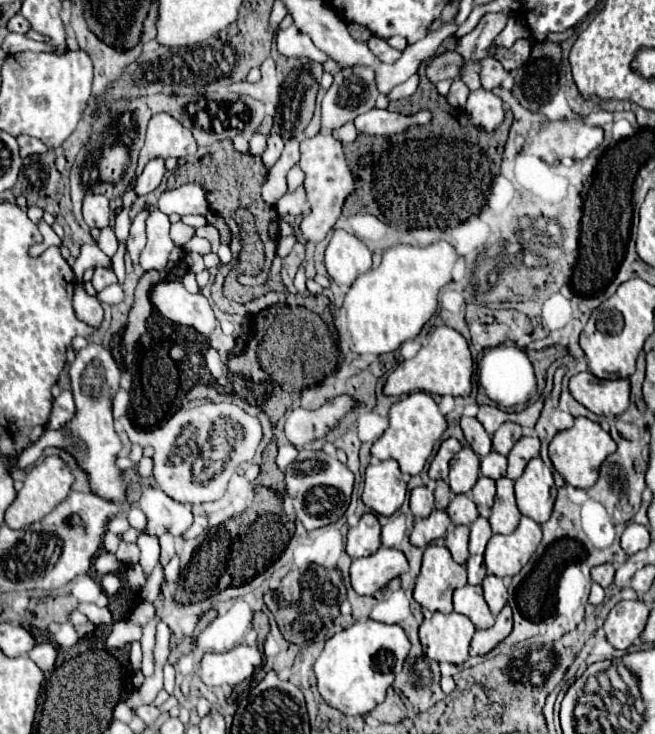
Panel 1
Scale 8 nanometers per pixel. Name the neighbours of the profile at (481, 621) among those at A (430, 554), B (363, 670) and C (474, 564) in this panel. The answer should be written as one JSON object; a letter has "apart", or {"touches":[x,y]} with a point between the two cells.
{"A":{"touches":[452,595]},"B":"apart","C":{"touches":[474,584]}}

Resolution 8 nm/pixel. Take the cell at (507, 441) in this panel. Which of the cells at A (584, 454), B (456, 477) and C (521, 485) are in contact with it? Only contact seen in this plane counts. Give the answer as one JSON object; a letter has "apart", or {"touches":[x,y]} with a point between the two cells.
{"A":"apart","B":"apart","C":"apart"}

